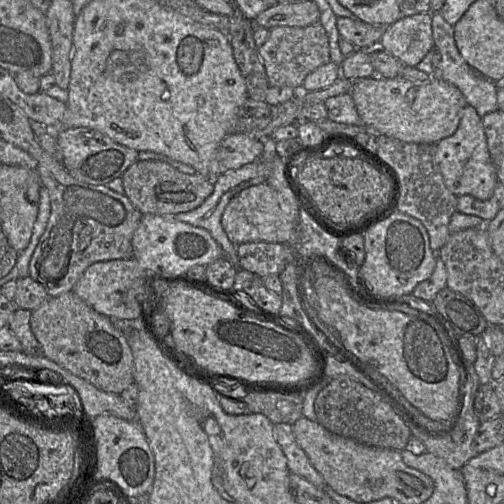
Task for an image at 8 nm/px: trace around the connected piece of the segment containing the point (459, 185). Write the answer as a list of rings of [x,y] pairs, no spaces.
[[[466,105],[456,132],[436,144],[436,161],[447,189],[456,196],[470,195],[488,200],[498,183],[495,165],[489,153],[482,118],[476,109]]]

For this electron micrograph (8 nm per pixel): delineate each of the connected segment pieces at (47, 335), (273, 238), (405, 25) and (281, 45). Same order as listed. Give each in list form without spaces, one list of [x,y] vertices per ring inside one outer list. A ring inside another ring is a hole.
[[[73,291],[49,297],[31,311],[30,328],[41,345],[42,355],[97,389],[120,394],[134,382],[133,355],[123,332]]]
[[[266,183],[254,185],[234,196],[225,207],[221,226],[234,245],[250,242],[294,243],[296,226],[281,209],[276,193]]]
[[[431,13],[400,17],[385,31],[378,47],[405,66],[415,67],[434,48]]]
[[[320,22],[306,26],[276,26],[266,42],[258,48],[269,86],[288,86],[302,91],[308,74],[331,61],[327,34]]]

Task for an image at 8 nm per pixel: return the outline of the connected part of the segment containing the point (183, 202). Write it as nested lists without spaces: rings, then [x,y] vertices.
[[[138,160],[123,173],[121,179],[124,195],[142,215],[175,215],[194,210],[214,190],[211,178],[206,178],[199,173],[184,174],[169,164],[155,160]]]

